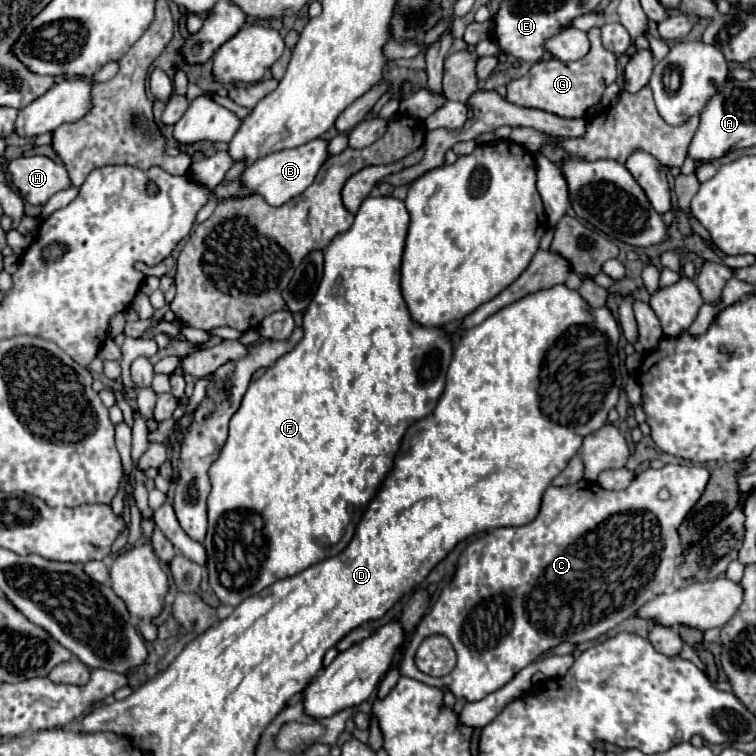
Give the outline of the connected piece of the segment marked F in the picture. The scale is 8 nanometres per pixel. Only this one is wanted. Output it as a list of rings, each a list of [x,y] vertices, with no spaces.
[[[367,197],[357,215],[355,223],[349,231],[339,233],[325,249],[325,273],[319,283],[319,289],[315,297],[311,299],[311,305],[307,307],[303,315],[303,339],[283,357],[279,357],[259,379],[255,379],[239,407],[239,411],[231,417],[229,423],[229,439],[225,447],[219,453],[219,459],[211,465],[209,477],[211,477],[211,493],[207,499],[209,507],[209,529],[205,537],[205,549],[207,549],[207,571],[209,571],[209,583],[215,595],[223,605],[239,605],[243,597],[249,597],[251,593],[263,591],[267,585],[291,577],[295,573],[301,573],[303,569],[333,557],[341,553],[349,541],[353,539],[355,527],[361,521],[367,505],[373,501],[373,497],[379,493],[381,483],[385,481],[387,473],[393,469],[395,453],[401,447],[403,435],[415,421],[427,417],[433,413],[443,387],[445,387],[445,375],[447,367],[453,357],[453,343],[451,337],[439,329],[439,327],[425,327],[411,319],[411,313],[405,305],[405,299],[401,295],[401,255],[405,247],[409,227],[409,213],[405,209],[405,203],[395,197]]]

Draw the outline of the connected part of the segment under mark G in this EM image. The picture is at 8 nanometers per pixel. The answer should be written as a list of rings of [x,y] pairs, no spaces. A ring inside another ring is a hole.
[[[593,27],[591,29],[591,51],[583,59],[575,63],[565,63],[559,59],[533,63],[531,69],[523,77],[507,83],[507,101],[515,105],[527,105],[527,107],[551,111],[561,117],[583,117],[589,107],[601,101],[605,87],[611,85],[615,77],[617,77],[615,55],[601,45],[599,29]]]

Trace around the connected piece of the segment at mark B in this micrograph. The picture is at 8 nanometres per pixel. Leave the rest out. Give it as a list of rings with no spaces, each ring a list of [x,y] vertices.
[[[313,139],[313,141],[307,141],[293,149],[283,149],[283,151],[271,153],[271,155],[255,161],[251,167],[247,167],[235,181],[231,181],[227,185],[217,185],[215,187],[217,199],[225,201],[225,199],[233,199],[233,197],[247,197],[253,193],[261,193],[269,205],[279,207],[279,205],[287,203],[289,199],[301,195],[313,183],[315,175],[319,173],[319,169],[323,167],[323,163],[329,157],[327,145],[329,145],[329,141],[325,141],[325,139]]]

